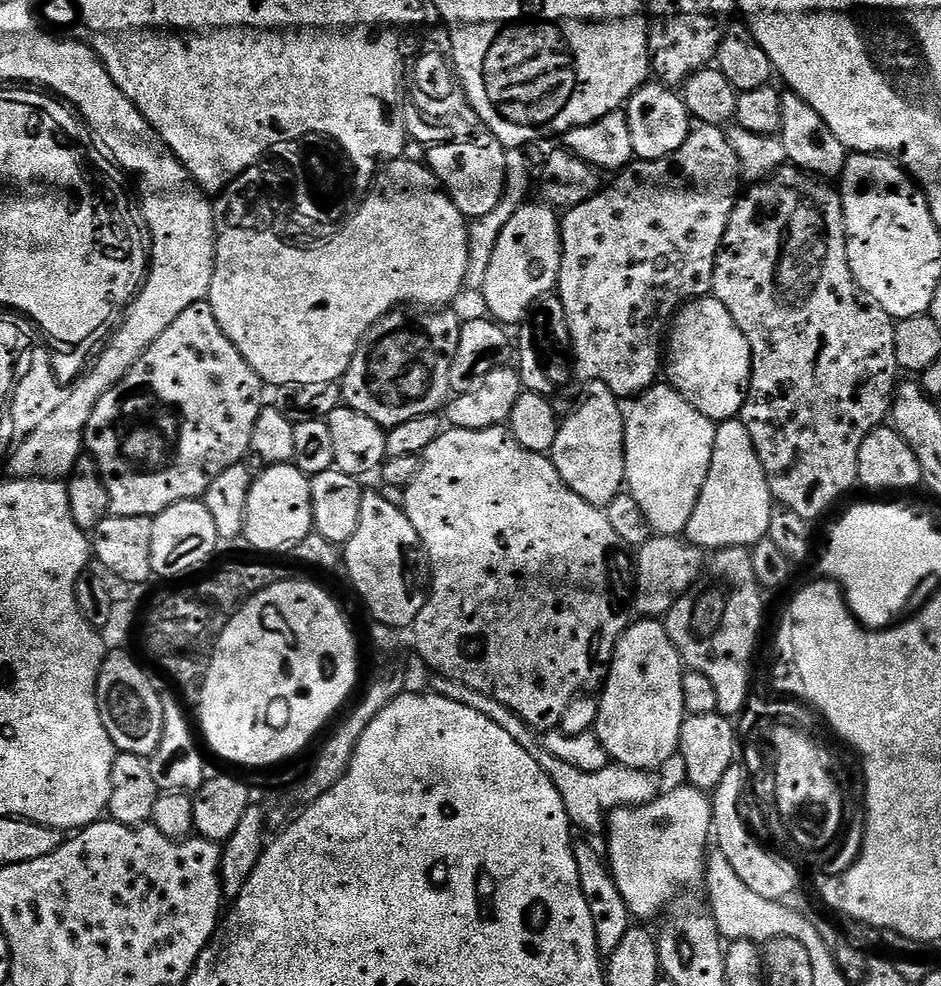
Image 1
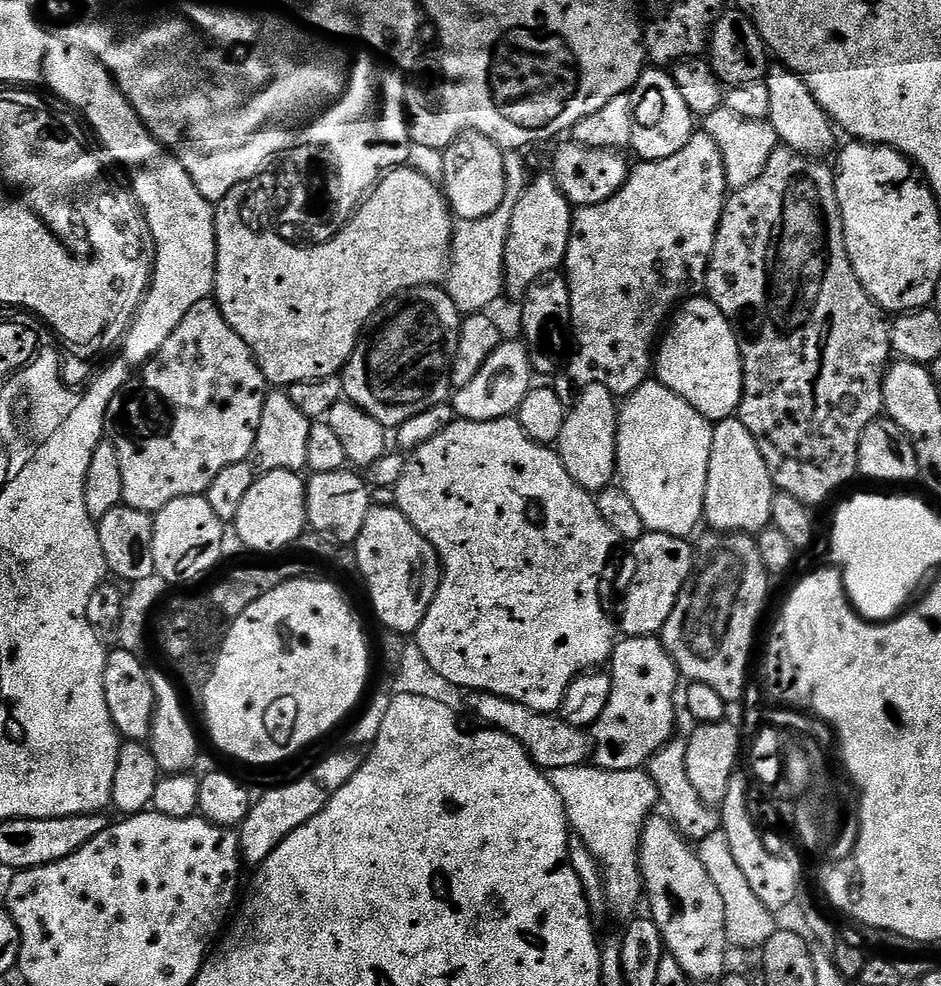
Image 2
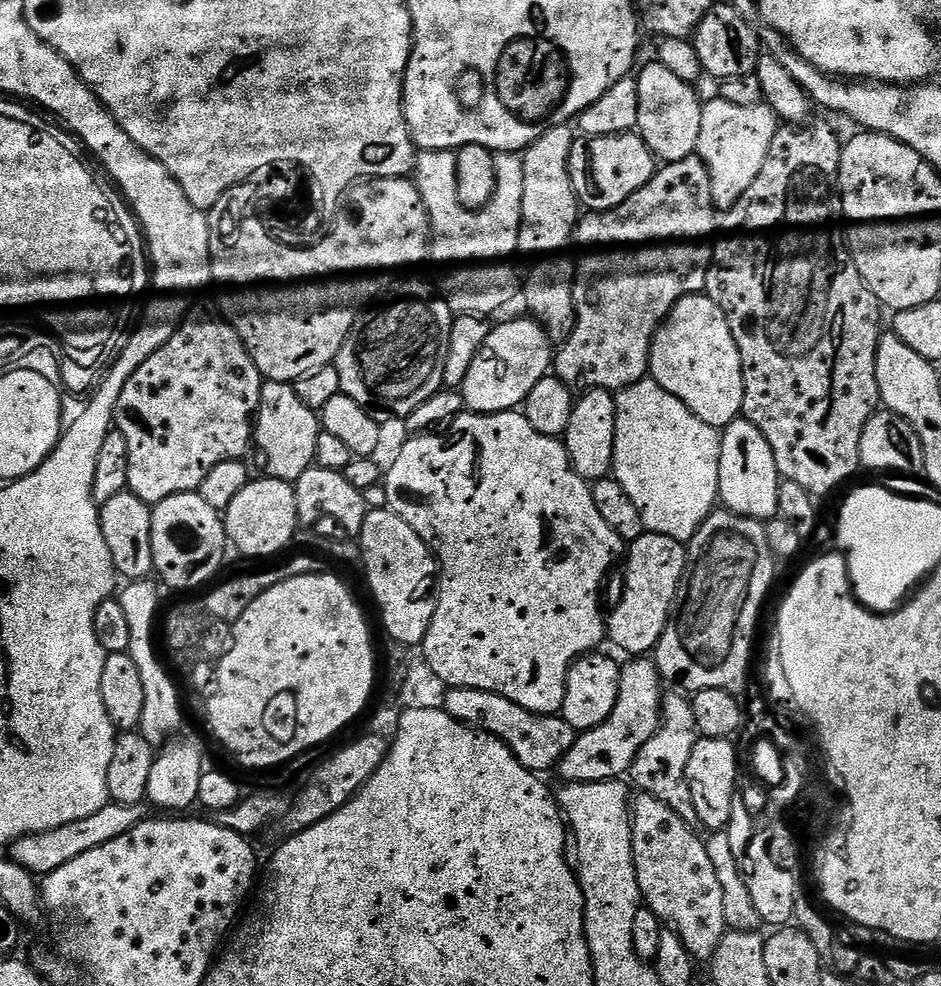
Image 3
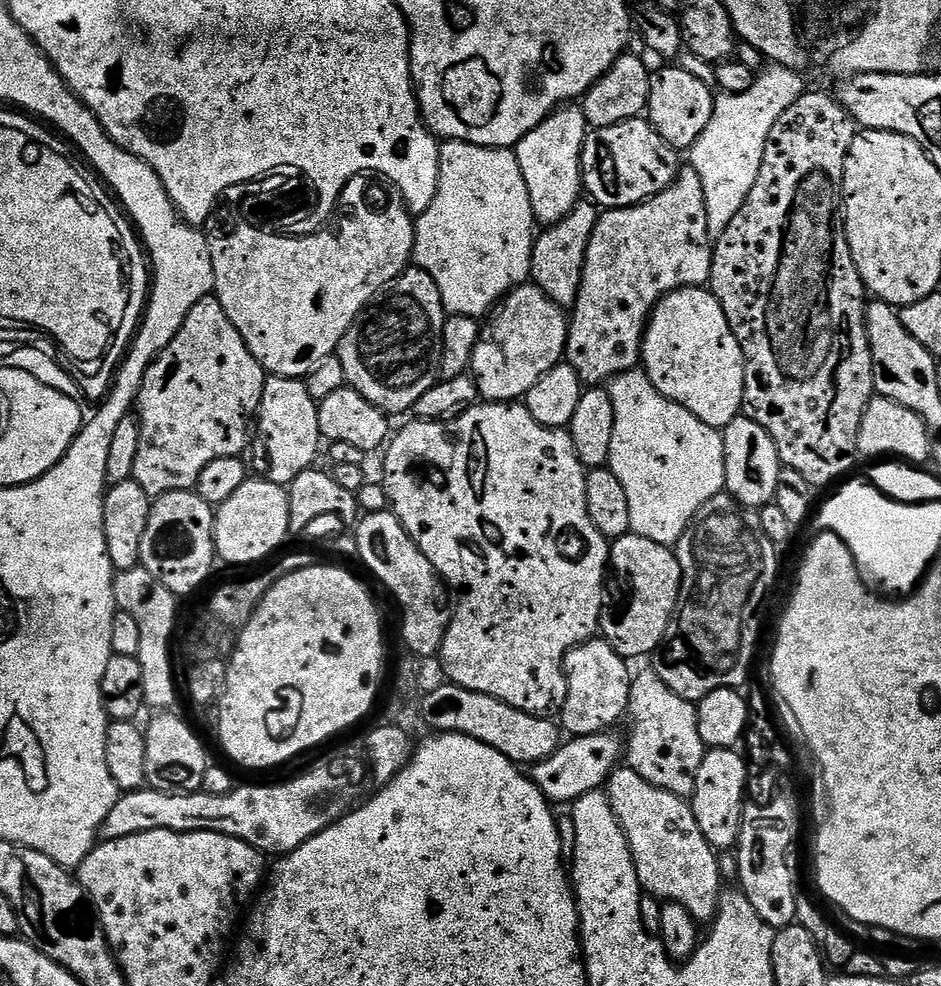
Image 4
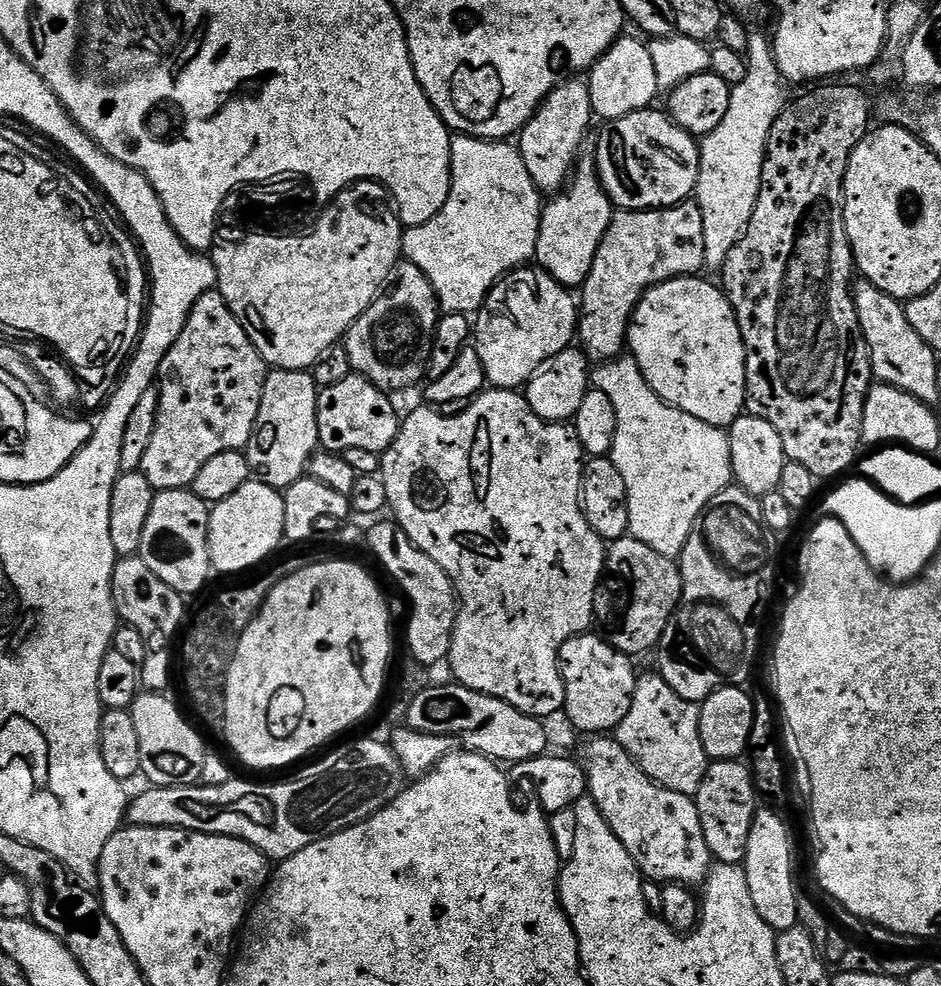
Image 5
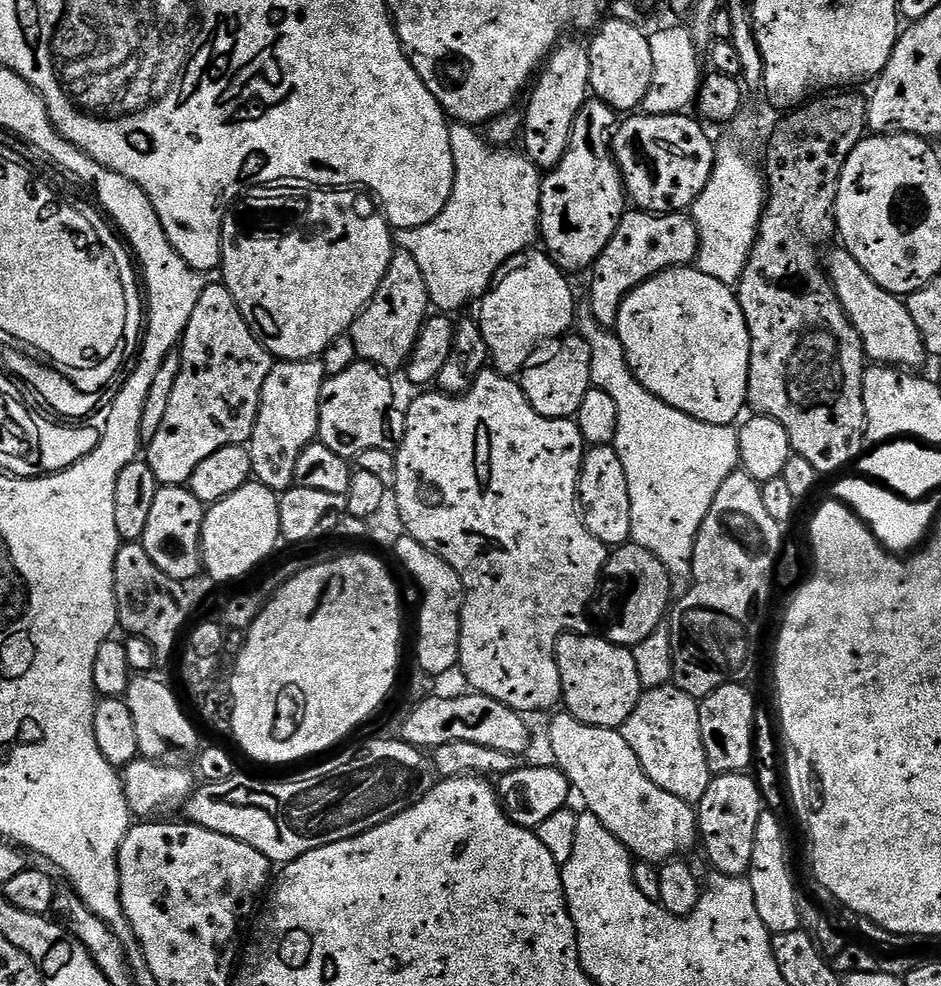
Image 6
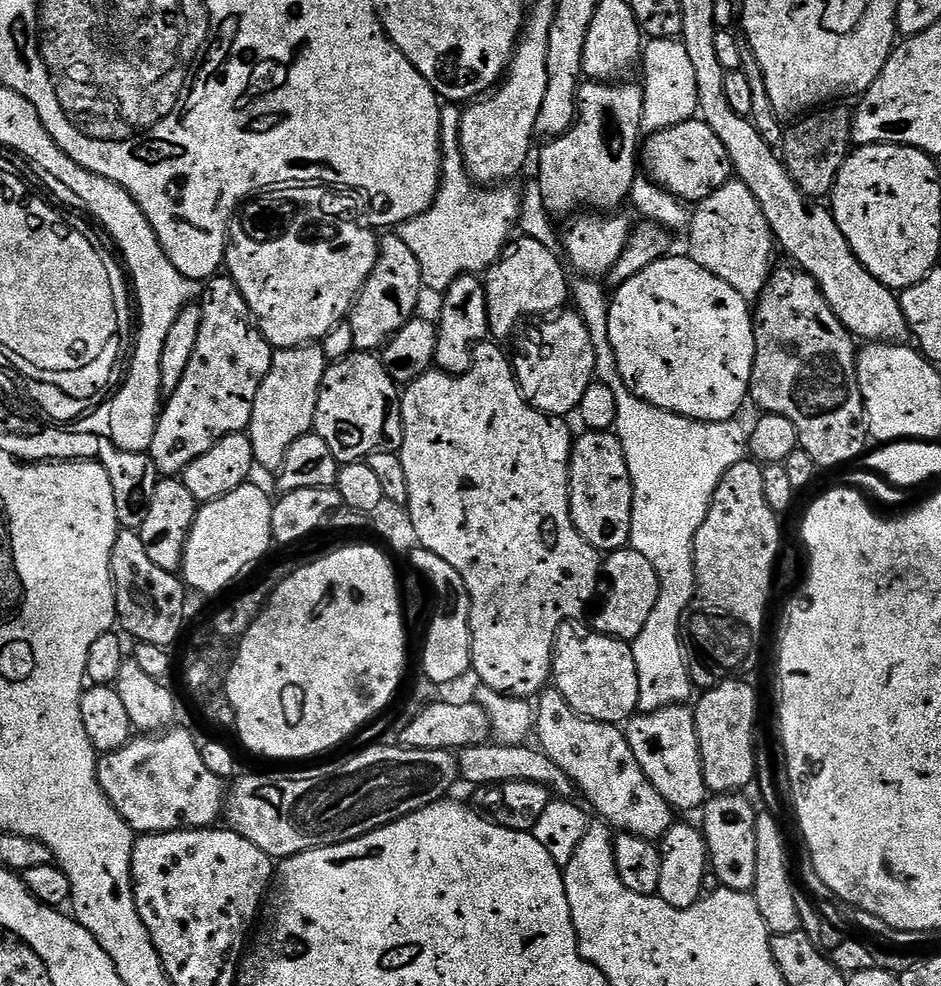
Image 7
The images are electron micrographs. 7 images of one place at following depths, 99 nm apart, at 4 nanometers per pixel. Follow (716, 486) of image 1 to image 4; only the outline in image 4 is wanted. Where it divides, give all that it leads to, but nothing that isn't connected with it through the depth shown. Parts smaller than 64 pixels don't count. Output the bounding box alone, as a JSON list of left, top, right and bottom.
[723,415,782,510]

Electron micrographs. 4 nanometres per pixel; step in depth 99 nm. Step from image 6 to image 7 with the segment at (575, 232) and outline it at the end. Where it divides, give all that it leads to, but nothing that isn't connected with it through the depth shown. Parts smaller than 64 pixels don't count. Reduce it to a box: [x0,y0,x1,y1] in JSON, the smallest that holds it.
[540,82,644,217]

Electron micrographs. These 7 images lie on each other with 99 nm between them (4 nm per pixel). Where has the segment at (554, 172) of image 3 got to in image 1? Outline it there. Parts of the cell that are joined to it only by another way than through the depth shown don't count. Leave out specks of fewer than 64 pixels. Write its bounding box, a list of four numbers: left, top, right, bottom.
[482,202,564,326]

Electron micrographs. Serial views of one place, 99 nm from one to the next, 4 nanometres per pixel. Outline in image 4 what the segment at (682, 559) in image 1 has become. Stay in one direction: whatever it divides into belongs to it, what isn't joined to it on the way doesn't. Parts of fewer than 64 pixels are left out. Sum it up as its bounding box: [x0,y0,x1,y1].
[603,534,684,658]

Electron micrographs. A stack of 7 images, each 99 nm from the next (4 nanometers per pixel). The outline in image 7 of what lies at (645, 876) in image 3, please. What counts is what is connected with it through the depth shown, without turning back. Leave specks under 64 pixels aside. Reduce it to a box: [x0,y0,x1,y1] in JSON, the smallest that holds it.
[534,686,674,841]

